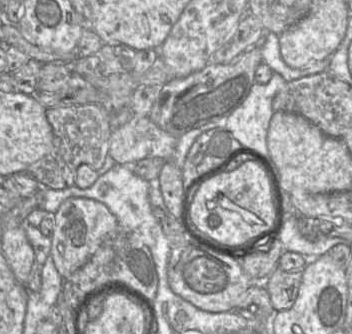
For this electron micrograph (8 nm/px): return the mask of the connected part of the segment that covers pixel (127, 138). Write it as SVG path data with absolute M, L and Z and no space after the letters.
M133 115L124 125L113 130L109 140L108 155L121 165L150 157L170 159L177 142L178 138L159 128L148 116Z

